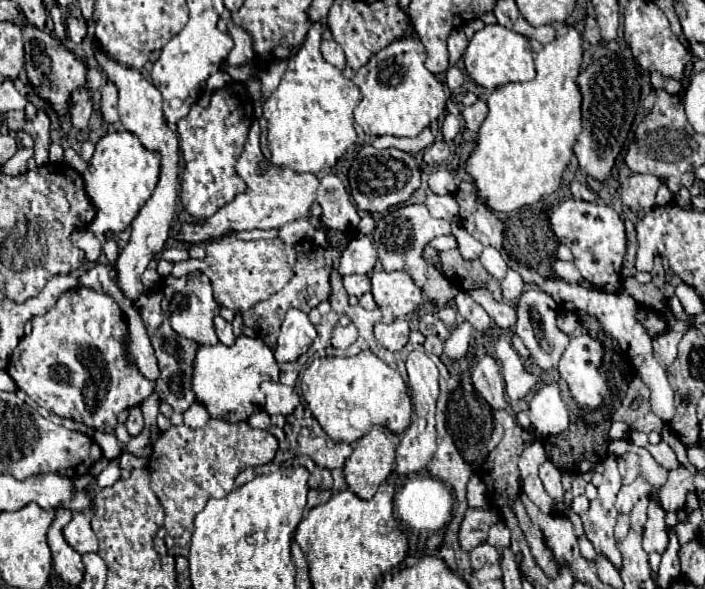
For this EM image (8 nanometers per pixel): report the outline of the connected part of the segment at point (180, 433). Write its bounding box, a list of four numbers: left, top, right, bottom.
[149,418,277,550]

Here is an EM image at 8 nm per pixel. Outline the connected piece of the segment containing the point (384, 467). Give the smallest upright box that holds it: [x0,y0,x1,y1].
[343,426,401,500]

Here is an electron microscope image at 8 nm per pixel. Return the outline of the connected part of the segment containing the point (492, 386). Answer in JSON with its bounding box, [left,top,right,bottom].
[471,356,511,412]

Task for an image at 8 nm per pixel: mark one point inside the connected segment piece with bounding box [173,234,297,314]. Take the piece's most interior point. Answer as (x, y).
(242, 273)

